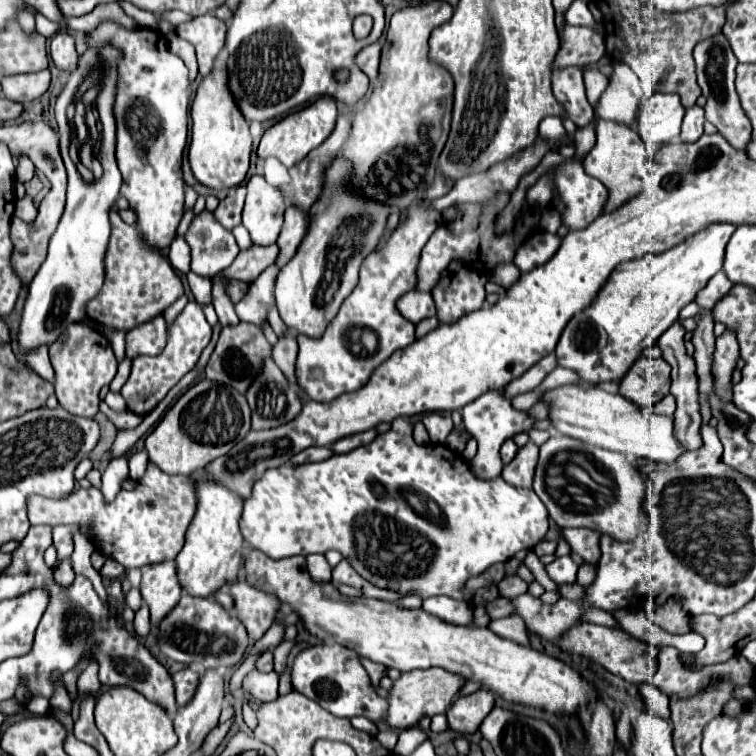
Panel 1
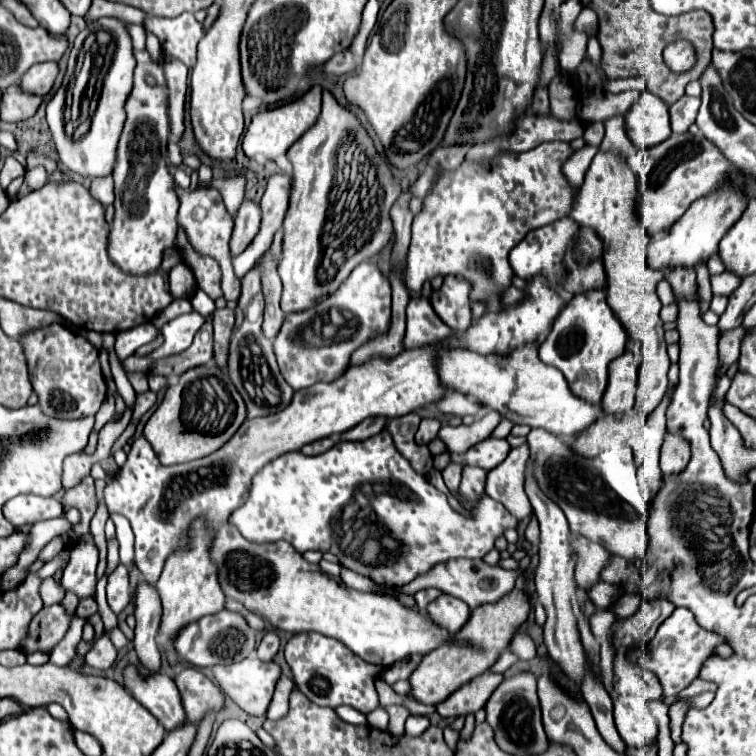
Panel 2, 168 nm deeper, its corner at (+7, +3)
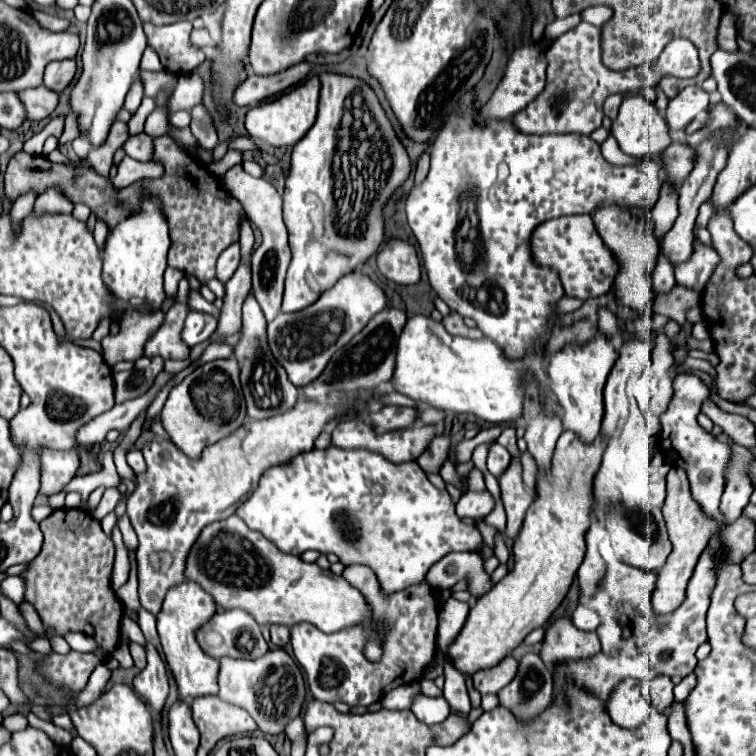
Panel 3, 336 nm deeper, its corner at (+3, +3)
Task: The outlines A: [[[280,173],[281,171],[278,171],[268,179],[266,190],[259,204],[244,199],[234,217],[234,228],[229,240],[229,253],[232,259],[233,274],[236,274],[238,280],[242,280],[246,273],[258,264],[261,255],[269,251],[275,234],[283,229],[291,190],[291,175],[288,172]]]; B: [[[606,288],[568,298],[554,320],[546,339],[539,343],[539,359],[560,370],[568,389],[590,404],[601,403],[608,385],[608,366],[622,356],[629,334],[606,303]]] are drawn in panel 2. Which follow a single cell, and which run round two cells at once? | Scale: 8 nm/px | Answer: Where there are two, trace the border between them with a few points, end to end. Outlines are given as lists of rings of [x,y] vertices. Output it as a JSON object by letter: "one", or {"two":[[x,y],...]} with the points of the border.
{"A":{"two":[[259,204],[259,227],[248,245],[232,259]]},"B":"one"}

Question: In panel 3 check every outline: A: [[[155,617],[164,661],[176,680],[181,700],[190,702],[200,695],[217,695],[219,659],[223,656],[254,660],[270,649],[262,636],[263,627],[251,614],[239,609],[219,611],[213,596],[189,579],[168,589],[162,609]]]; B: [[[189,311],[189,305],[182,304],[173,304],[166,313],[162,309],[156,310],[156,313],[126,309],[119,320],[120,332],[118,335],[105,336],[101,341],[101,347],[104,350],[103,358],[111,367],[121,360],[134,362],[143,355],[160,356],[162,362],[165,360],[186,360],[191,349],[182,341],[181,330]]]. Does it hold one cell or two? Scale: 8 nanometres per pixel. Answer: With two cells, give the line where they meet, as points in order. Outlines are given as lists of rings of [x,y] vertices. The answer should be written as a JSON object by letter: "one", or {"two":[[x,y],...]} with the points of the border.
{"A":{"two":[[219,611],[195,633],[195,639],[199,646],[218,660]]},"B":{"two":[[165,313],[158,327],[143,343],[143,354]]}}

